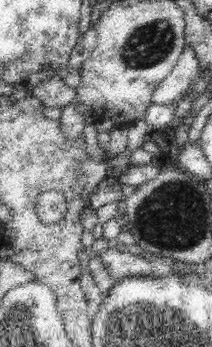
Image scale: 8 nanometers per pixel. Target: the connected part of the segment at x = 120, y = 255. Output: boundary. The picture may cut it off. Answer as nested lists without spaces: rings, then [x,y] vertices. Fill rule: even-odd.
[[[121,247],[107,249],[100,258],[114,284],[119,284],[119,281],[127,277],[155,277],[153,262],[147,261],[141,255],[131,254]]]

